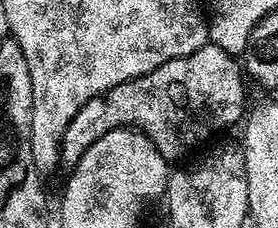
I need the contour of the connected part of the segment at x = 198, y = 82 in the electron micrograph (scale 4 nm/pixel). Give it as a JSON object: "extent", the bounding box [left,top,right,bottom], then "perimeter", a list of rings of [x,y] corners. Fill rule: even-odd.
{"extent":[61,42,247,170],"perimeter":[[[208,42],[183,58],[171,58],[171,62],[163,62],[163,66],[147,74],[91,98],[91,102],[67,122],[61,139],[61,164],[72,170],[103,134],[116,128],[136,128],[151,138],[155,150],[159,150],[165,160],[176,162],[216,132],[242,123],[247,112],[244,79],[238,57]]]}

